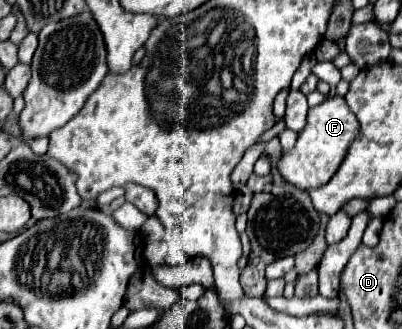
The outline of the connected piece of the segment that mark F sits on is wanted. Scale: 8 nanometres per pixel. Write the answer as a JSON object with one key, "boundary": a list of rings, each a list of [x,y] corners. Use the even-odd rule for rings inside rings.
{"boundary":[[[339,94],[327,96],[321,104],[313,106],[309,110],[307,126],[299,134],[297,144],[293,146],[293,150],[283,152],[283,158],[277,164],[279,172],[287,182],[295,184],[301,190],[307,190],[313,186],[323,186],[337,172],[337,168],[345,160],[349,146],[359,136],[361,136],[361,124],[357,120],[357,116],[349,110],[345,98]]]}

